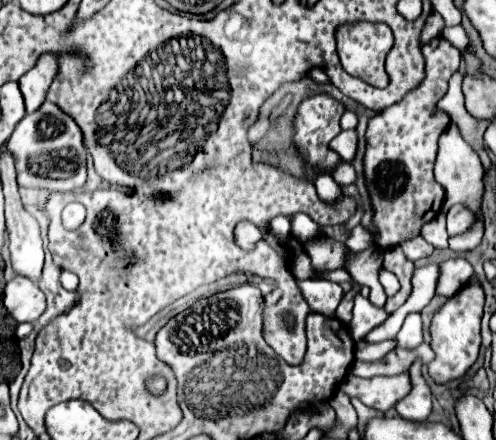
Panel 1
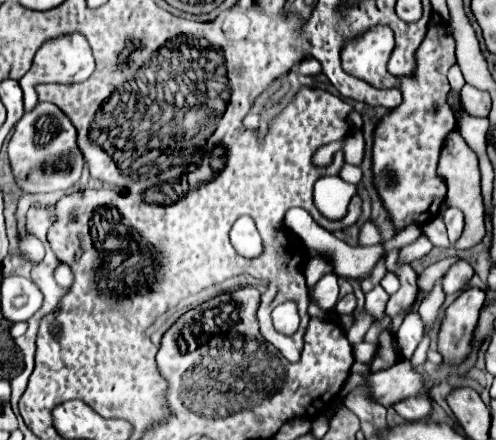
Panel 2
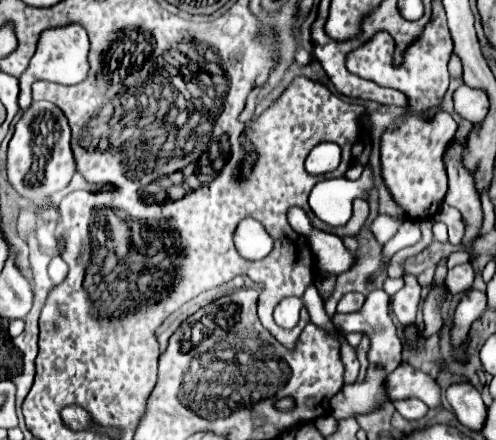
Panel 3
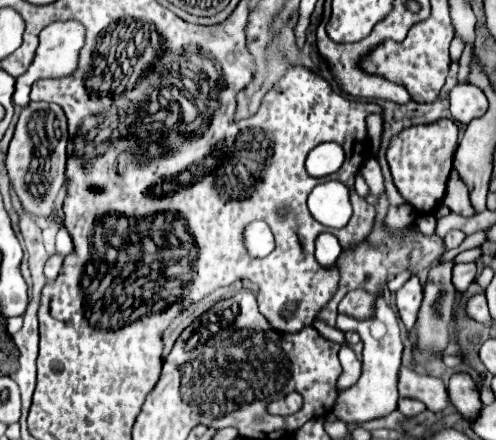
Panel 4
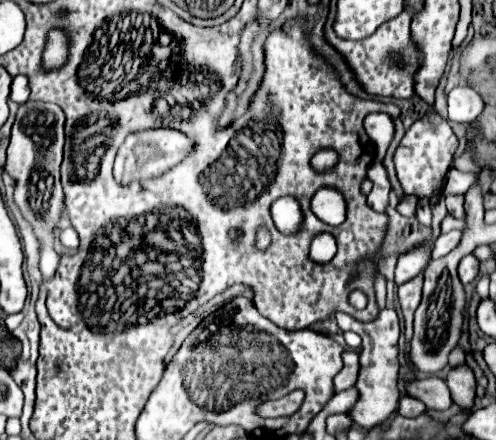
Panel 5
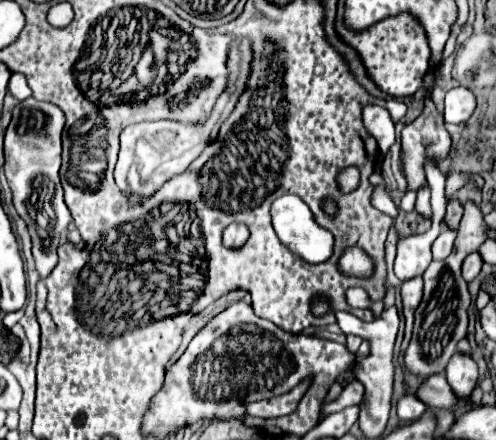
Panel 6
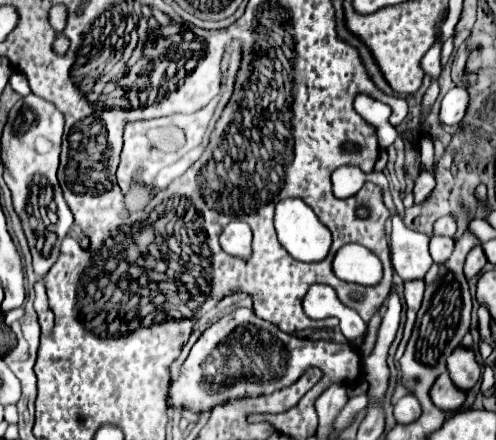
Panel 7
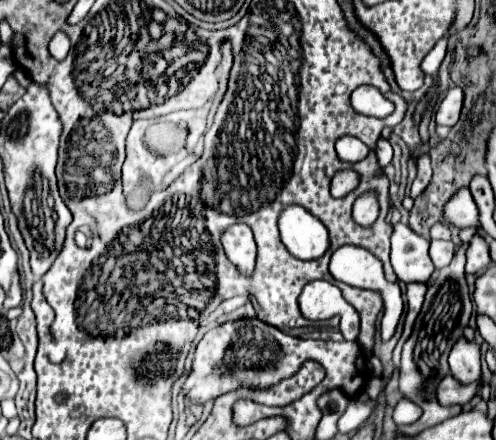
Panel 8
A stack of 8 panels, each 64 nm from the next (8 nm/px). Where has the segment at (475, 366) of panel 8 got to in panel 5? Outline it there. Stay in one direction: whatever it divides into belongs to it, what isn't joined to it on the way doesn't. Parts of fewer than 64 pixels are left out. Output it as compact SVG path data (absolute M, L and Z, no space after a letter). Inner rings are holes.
M466 364L452 368L446 382L448 382L454 404L458 404L464 410L470 410L474 406L474 398L476 398L474 372Z

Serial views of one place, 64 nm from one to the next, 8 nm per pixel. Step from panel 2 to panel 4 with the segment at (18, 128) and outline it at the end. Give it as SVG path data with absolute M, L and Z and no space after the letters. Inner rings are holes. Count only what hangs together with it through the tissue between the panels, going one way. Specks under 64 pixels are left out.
M30 102L22 110L14 130L14 138L8 148L6 168L14 192L18 194L24 210L42 216L54 214L54 198L66 180L66 142L68 142L66 116L58 104ZM32 136L40 136L40 150L36 150Z

